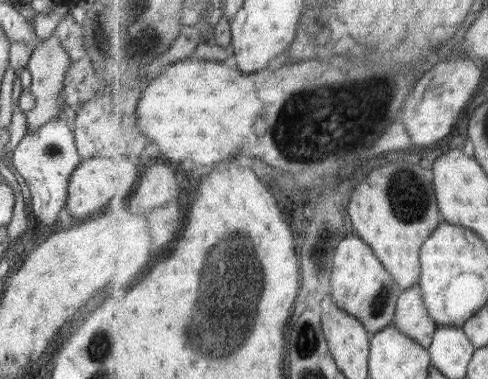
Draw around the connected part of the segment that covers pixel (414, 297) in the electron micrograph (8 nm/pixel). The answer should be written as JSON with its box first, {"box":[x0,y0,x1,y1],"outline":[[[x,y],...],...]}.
{"box":[394,285,442,348],"outline":[[[420,285],[406,289],[399,303],[394,324],[419,340],[426,348],[434,344],[436,333],[442,326],[432,316],[426,304],[424,289]]]}

